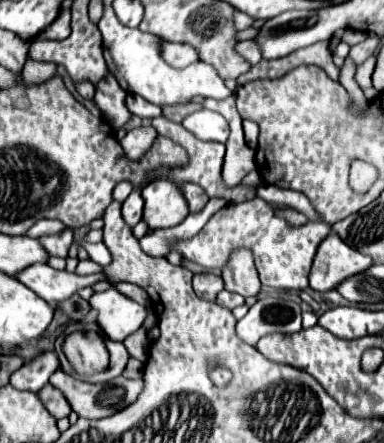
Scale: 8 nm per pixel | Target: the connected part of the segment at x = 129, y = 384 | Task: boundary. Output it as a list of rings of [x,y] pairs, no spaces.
[[[58,368],[50,377],[50,383],[56,389],[62,389],[62,393],[66,393],[66,399],[70,401],[70,407],[78,413],[78,417],[82,419],[104,419],[116,413],[116,409],[124,409],[126,405],[134,403],[138,399],[138,395],[144,389],[144,379],[136,379],[136,381],[126,381],[124,377],[116,377],[110,383],[104,385],[94,385],[94,383],[86,383],[86,381],[78,381],[70,375],[66,375],[61,368]]]

